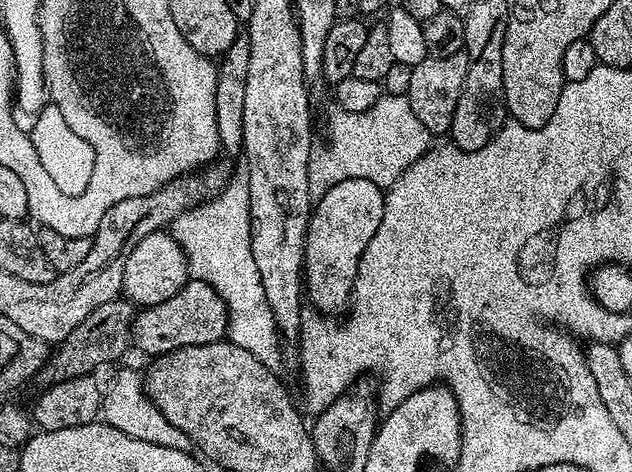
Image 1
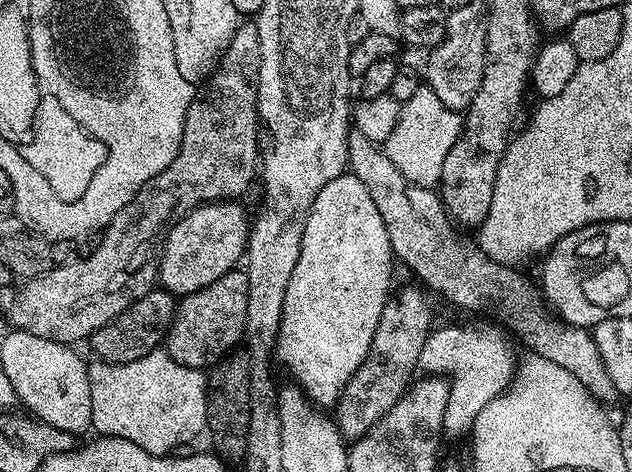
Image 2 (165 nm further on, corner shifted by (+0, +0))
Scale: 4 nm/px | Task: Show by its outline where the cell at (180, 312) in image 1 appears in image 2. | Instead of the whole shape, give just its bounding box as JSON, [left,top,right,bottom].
[166,270,248,370]

